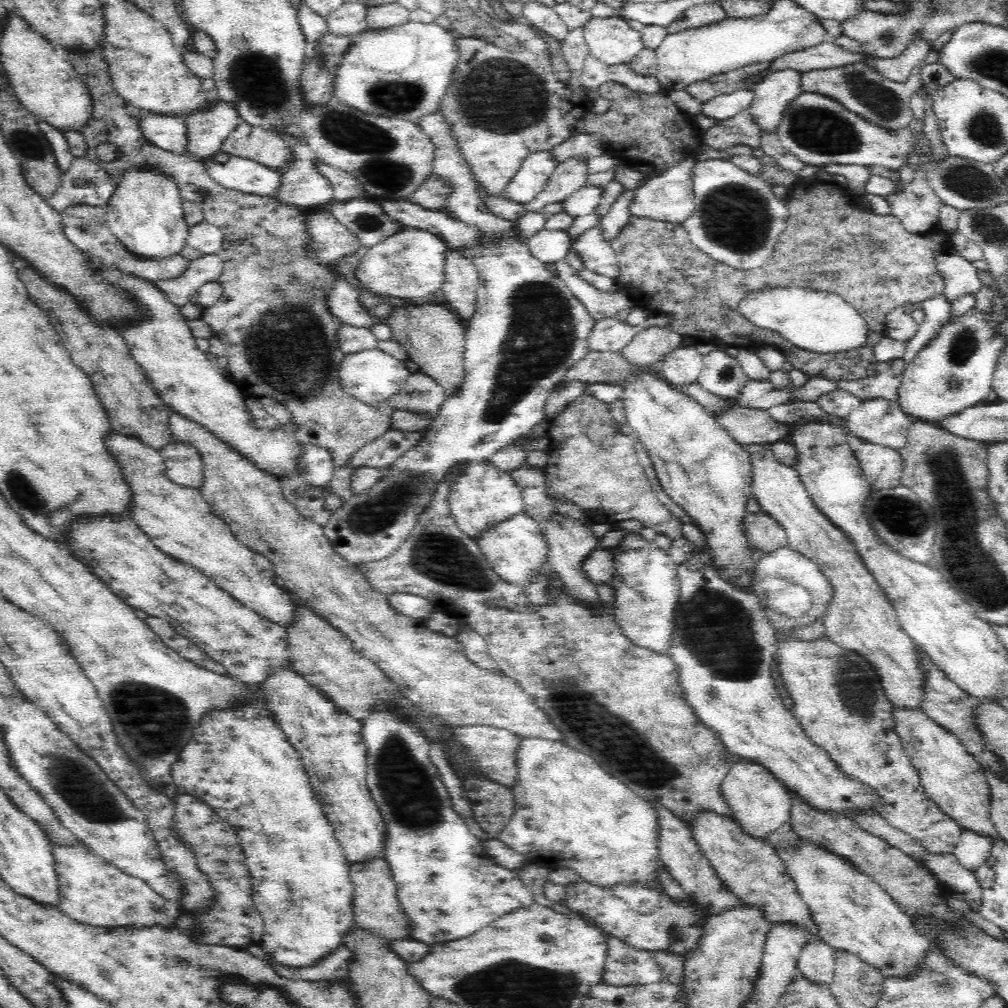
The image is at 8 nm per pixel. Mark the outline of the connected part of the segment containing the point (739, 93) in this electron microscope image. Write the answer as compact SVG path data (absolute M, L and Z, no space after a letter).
M738 89L724 96L718 96L702 103L699 114L715 121L724 121L736 116L741 110L750 107L755 98L753 90Z

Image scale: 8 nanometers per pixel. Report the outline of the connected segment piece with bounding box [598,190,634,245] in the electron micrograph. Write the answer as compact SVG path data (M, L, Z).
M624 190L620 201L610 210L610 214L606 218L602 218L599 225L602 240L606 244L615 244L616 240L622 236L628 222L631 218L629 215L630 202L634 198L632 190Z

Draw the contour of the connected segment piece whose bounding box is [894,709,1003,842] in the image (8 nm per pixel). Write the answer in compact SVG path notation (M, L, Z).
M894 710L896 731L918 771L922 788L929 799L964 833L977 834L993 842L1003 840L992 821L992 787L984 767L943 726L936 724L925 712Z

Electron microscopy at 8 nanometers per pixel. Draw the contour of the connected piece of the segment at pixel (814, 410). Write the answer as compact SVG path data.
M795 400L790 404L776 405L769 408L770 417L787 425L804 426L808 424L831 424L843 426L846 418L832 415L823 410L817 401Z

